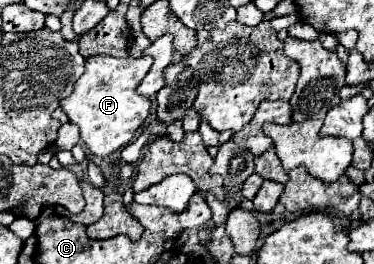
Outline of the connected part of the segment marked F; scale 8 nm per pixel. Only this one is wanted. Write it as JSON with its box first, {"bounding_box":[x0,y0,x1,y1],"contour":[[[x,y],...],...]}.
{"bounding_box":[60,55,152,157],"contour":[[[110,55],[86,57],[86,71],[74,83],[74,91],[60,103],[60,109],[68,115],[70,123],[80,127],[80,139],[86,149],[96,157],[106,157],[126,147],[136,129],[148,117],[150,99],[136,95],[136,87],[152,65],[152,57],[124,57],[116,59]]]}

